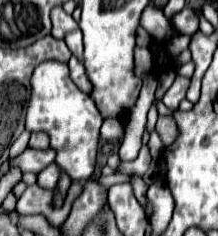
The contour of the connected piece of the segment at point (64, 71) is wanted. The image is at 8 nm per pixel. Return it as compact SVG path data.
M49 59L35 67L31 75L31 97L27 103L25 129L31 133L43 131L49 135L51 149L57 153L57 165L63 167L73 181L87 181L93 175L95 157L99 151L101 121L103 117L93 99L71 81L67 63Z

